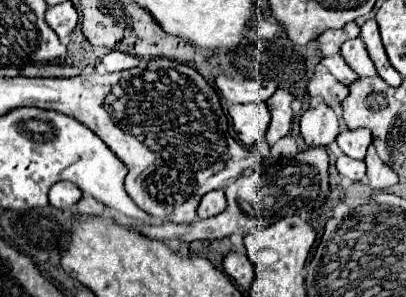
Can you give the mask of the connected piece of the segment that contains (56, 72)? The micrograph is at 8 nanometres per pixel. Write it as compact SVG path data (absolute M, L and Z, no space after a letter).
M30 65L20 71L26 77L76 77L82 71L66 65Z

